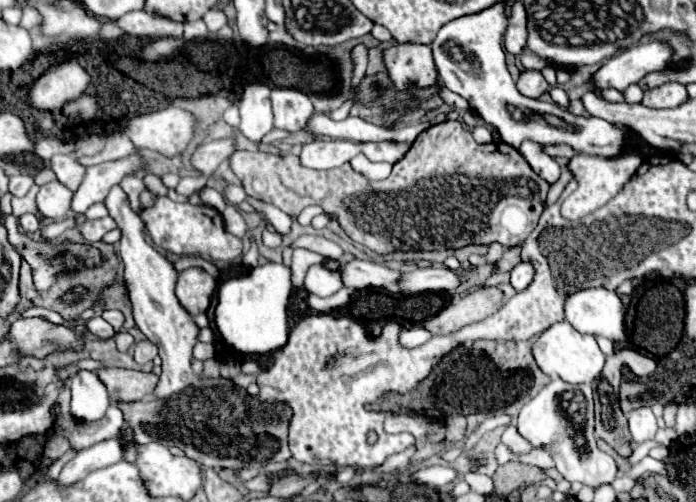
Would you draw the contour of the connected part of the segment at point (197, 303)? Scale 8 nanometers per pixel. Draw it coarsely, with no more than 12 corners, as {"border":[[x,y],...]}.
{"border":[[201,268],[179,274],[175,294],[191,316],[207,312],[217,280]]}

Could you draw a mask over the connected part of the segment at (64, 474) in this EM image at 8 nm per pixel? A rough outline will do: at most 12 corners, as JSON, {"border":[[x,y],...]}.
{"border":[[119,438],[75,454],[59,474],[71,486],[123,458]]}

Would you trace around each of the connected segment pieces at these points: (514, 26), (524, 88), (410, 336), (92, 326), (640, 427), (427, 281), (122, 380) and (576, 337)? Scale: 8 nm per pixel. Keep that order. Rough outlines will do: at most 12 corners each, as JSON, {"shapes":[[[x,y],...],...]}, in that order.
{"shapes":[[[515,2],[505,32],[505,50],[521,54],[527,44],[527,12]],[[537,70],[519,76],[517,90],[523,96],[541,96],[549,90]],[[420,324],[404,328],[399,334],[403,348],[417,348],[431,338]],[[91,318],[87,322],[95,336],[109,340],[115,336],[111,324],[103,318]],[[651,408],[629,412],[631,438],[641,444],[657,432]],[[417,268],[403,272],[399,290],[405,294],[455,290],[453,270]],[[125,368],[97,370],[111,400],[153,394],[159,376]],[[569,322],[549,326],[533,344],[541,372],[585,386],[583,434],[595,438],[593,380],[605,356]]]}

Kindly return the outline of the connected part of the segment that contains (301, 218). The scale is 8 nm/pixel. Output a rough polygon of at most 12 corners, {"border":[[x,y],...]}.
{"border":[[308,206],[300,213],[297,220],[303,226],[323,209],[320,206]]}

